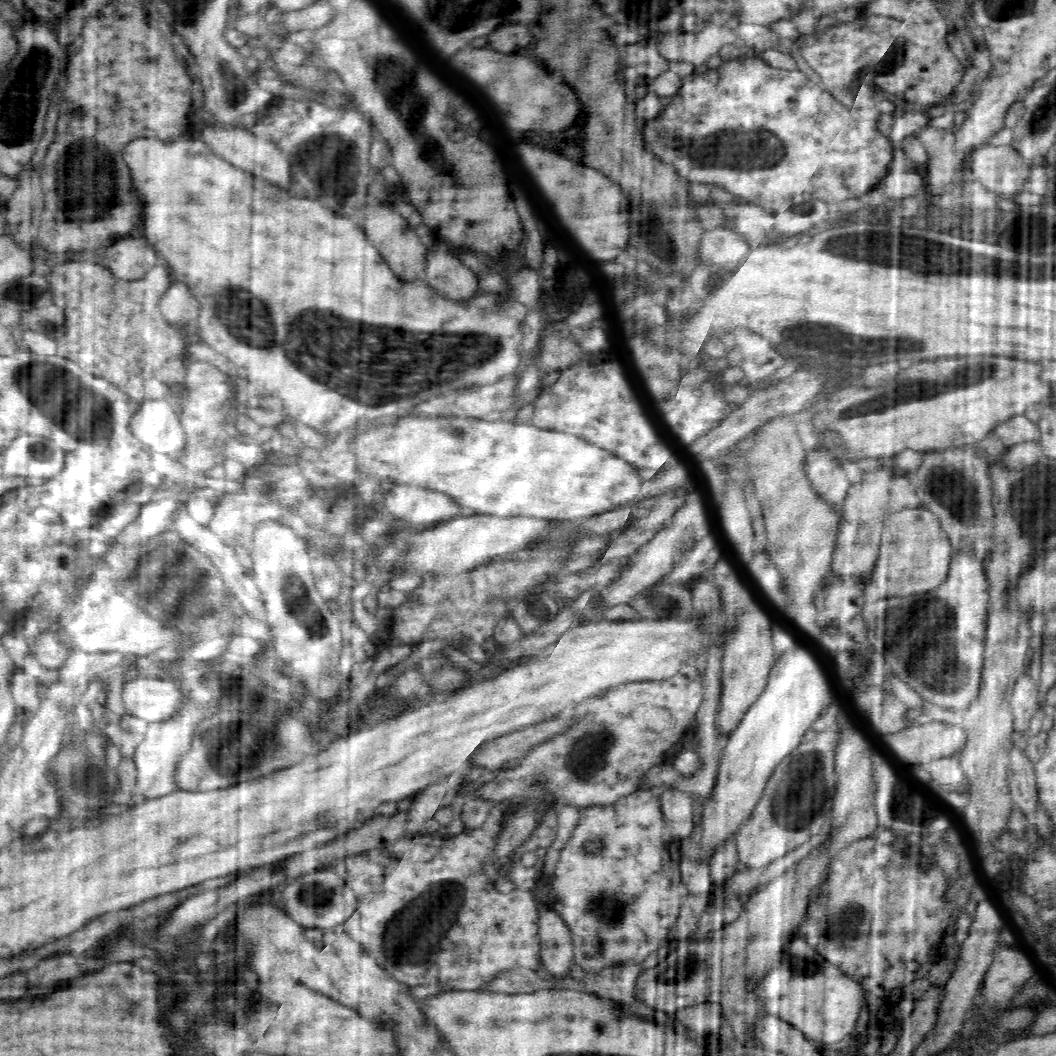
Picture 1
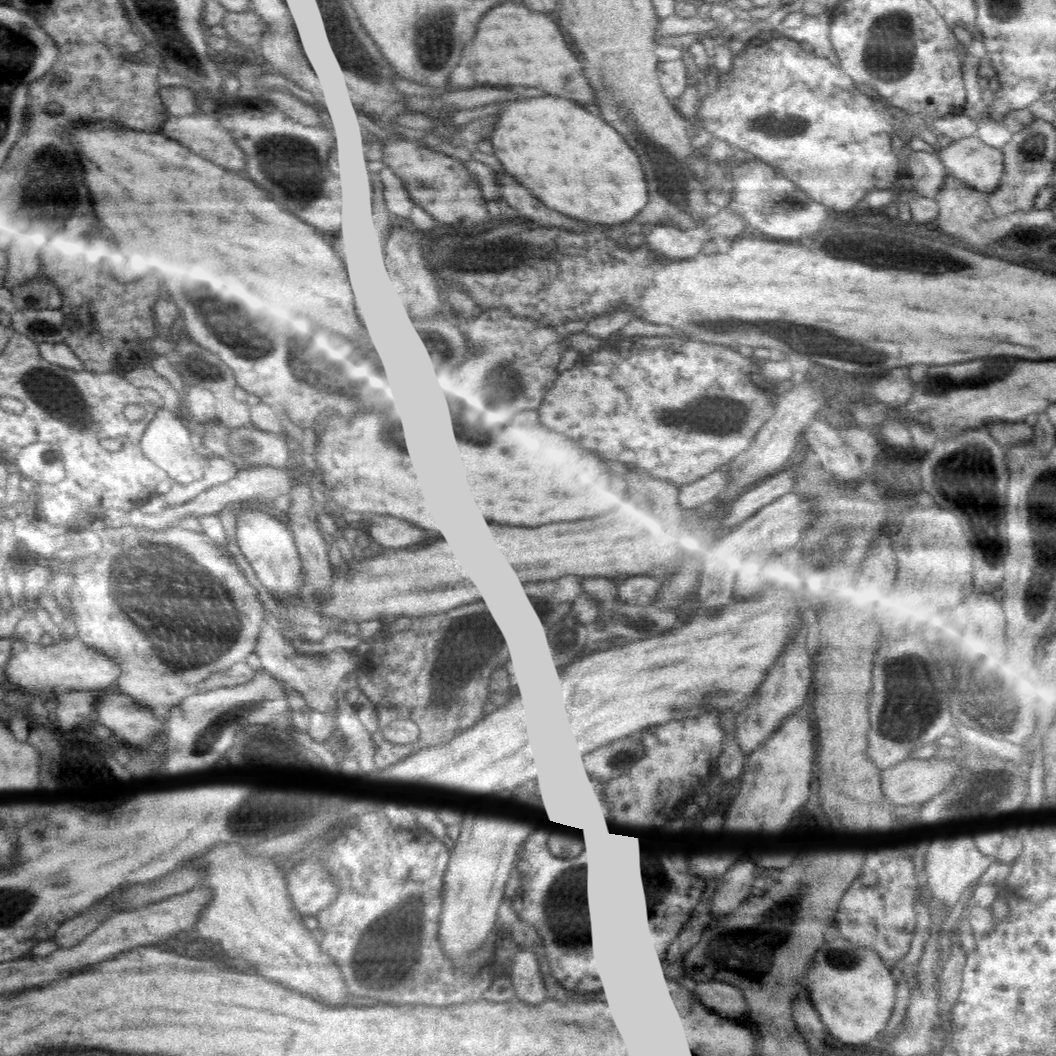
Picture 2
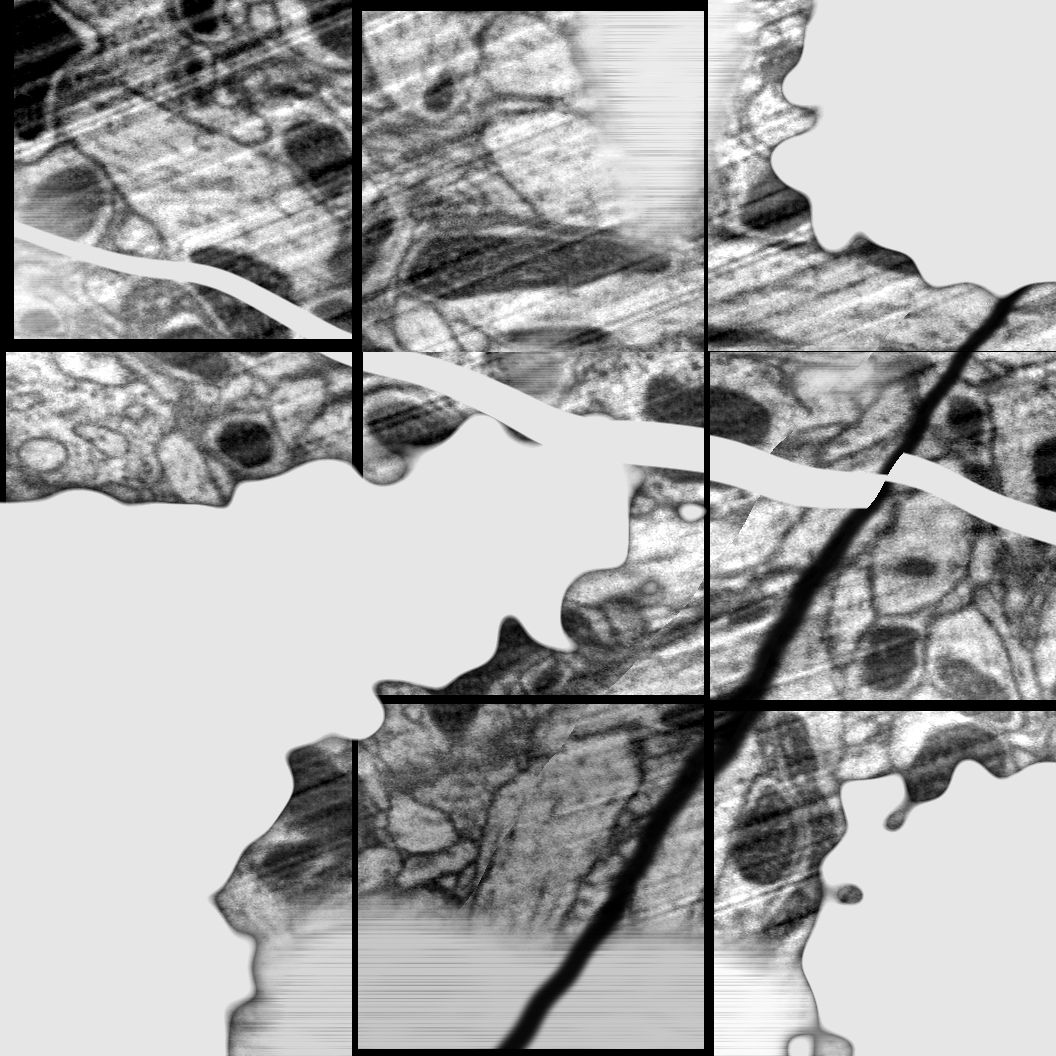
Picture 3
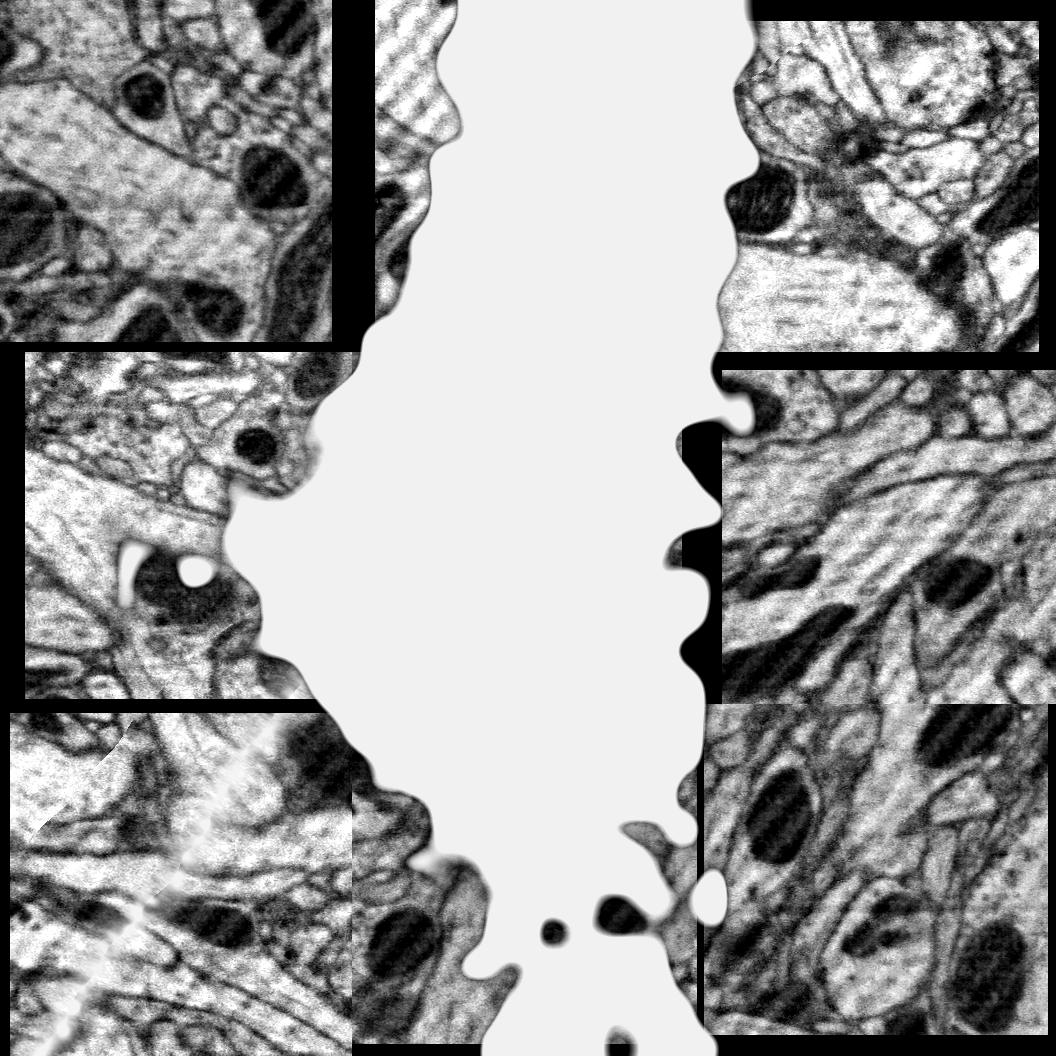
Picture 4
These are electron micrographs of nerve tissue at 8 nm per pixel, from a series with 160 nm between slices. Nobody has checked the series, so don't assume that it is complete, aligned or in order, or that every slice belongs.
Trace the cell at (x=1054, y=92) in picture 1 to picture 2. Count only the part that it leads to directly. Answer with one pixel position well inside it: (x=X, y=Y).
(x=1031, y=156)

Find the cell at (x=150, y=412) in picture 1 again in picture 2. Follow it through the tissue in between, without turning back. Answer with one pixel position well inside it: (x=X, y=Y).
(x=166, y=441)

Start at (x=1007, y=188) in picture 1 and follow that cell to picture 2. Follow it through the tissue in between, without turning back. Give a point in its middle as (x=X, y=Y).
(x=979, y=165)

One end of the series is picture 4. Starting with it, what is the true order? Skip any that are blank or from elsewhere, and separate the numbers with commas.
4, 3, 2, 1

